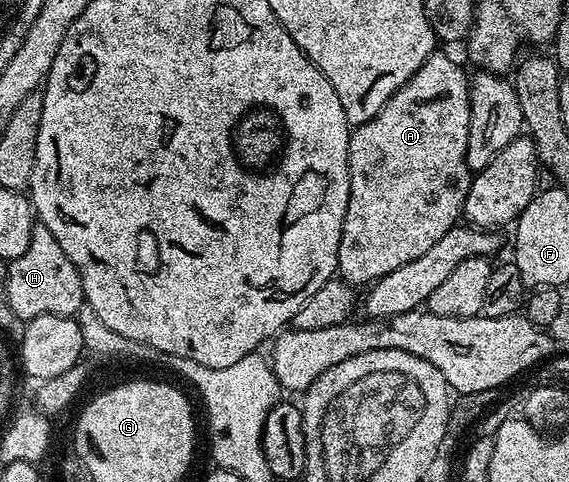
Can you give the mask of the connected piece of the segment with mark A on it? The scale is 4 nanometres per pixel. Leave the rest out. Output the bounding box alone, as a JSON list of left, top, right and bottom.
[338,51,472,287]

